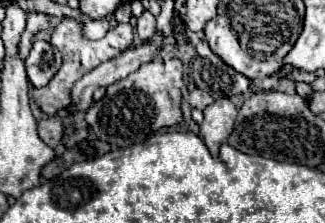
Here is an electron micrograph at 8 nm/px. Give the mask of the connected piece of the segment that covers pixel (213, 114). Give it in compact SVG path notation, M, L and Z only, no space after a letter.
M222 97L204 109L204 121L200 125L200 137L204 139L208 151L218 155L218 147L228 139L234 129L234 117L238 115L236 105Z

